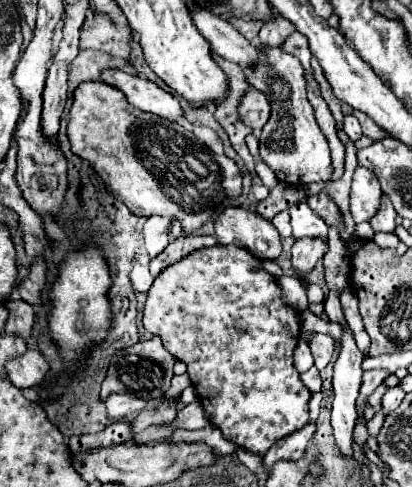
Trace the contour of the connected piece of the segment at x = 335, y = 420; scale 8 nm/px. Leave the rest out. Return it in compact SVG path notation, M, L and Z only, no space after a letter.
M343 329L343 341L341 341L341 351L339 357L335 361L333 367L333 413L331 413L331 425L333 425L333 435L337 445L341 447L341 453L345 459L353 457L353 449L351 449L351 437L353 437L353 427L355 427L355 419L357 419L357 411L355 411L355 401L359 395L359 387L361 387L361 361L363 361L363 353L357 349L353 335Z

